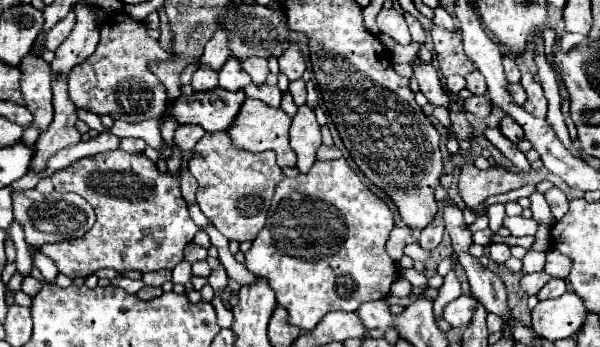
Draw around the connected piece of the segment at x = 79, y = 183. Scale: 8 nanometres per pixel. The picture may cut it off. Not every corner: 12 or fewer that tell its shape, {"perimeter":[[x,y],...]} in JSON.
{"perimeter":[[144,153],[52,173],[98,217],[40,247],[72,279],[174,269],[198,233]]}

